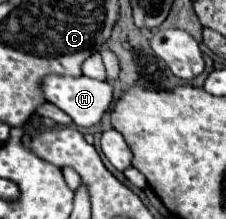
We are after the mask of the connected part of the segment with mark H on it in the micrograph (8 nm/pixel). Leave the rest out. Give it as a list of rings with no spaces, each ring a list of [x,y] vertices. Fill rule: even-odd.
[[[47,75],[41,81],[41,93],[43,99],[59,107],[63,113],[67,113],[77,127],[93,127],[101,121],[103,113],[109,109],[113,101],[113,89],[107,81],[87,79],[87,77],[65,77],[65,75]]]

